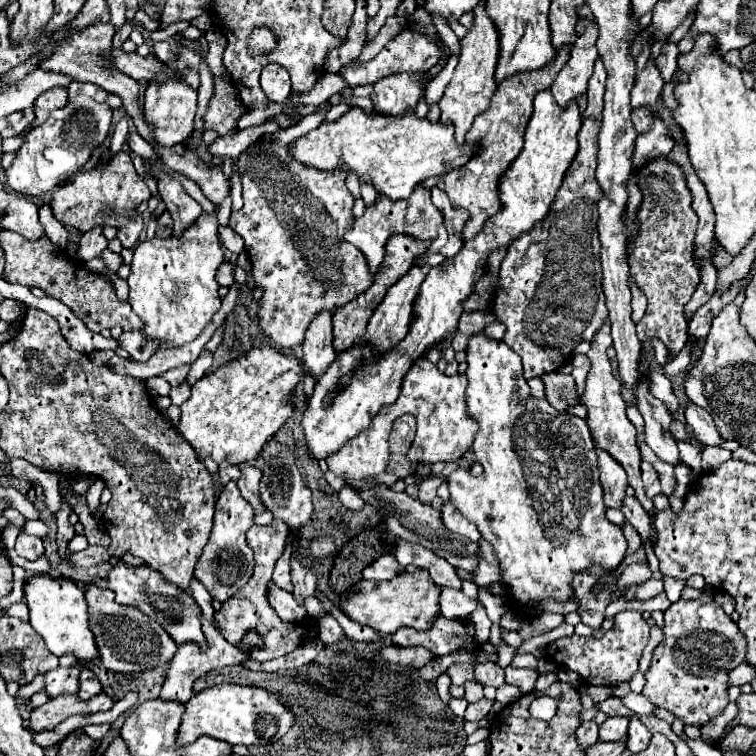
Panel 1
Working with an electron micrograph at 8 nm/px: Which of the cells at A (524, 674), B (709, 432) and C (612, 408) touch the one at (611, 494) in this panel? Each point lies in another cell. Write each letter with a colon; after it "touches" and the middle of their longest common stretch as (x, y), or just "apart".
A: apart
B: apart
C: touches (615, 461)

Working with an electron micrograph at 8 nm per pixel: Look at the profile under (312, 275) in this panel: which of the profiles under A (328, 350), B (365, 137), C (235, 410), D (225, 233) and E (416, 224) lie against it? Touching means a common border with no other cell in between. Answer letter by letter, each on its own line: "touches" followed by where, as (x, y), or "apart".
A: touches (311, 322)
B: touches (315, 167)
C: touches (280, 348)
D: touches (239, 235)
E: touches (357, 248)

